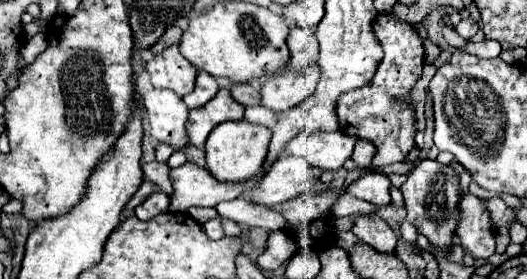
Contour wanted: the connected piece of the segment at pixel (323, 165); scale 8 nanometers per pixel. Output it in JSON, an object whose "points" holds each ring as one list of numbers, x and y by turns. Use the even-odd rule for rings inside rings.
{"points":[[301,131,285,151,289,155,299,155,307,159,313,167,321,171,337,171,351,157,357,139,351,135,343,135,341,131,331,133,311,133]]}

